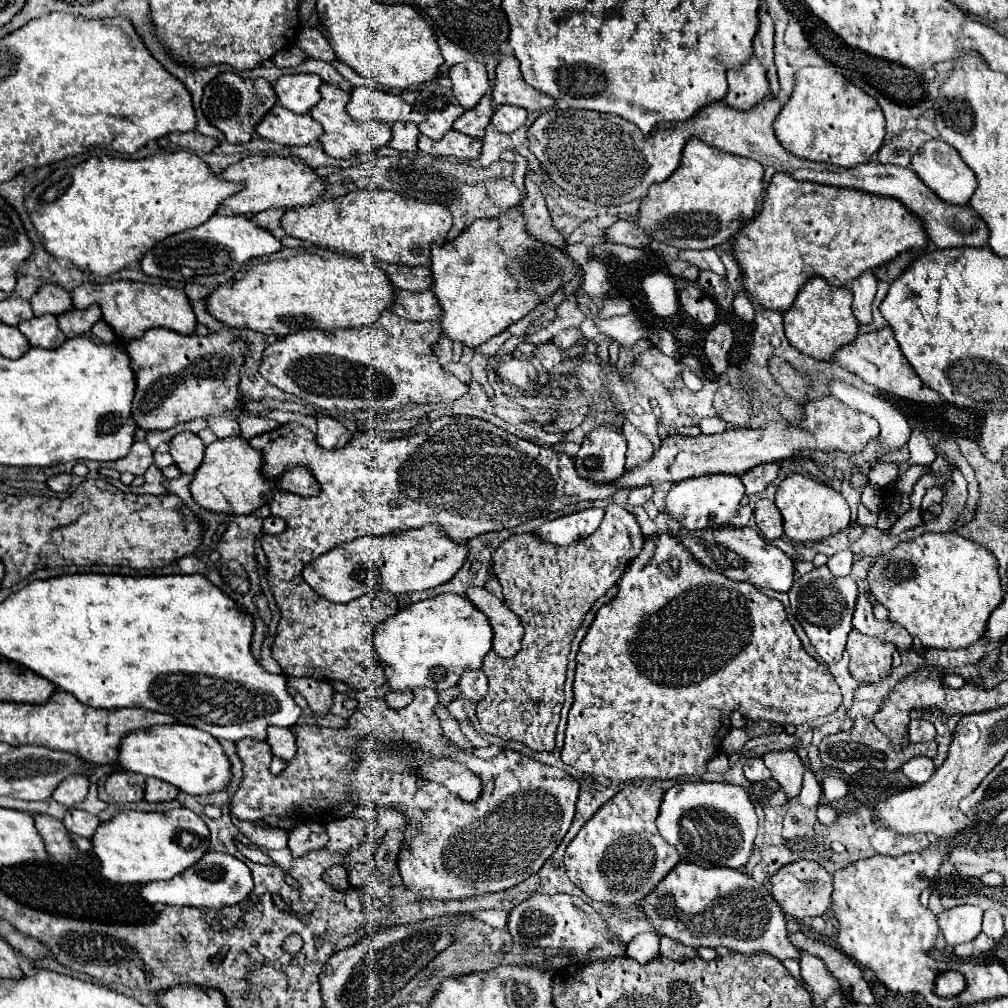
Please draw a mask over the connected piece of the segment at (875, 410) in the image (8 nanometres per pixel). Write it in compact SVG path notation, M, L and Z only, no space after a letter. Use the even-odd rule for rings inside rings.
M834 380L830 388L832 388L832 394L840 398L844 404L860 412L866 412L878 420L880 448L878 448L876 462L880 462L886 454L900 450L908 442L910 432L912 432L908 426L908 420L888 398L884 398L882 394L868 394L868 392L856 390L854 386L840 380Z

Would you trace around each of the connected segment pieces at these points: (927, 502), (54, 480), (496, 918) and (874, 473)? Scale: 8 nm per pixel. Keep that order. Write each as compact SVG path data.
M938 486L928 488L928 490L926 490L926 494L924 494L924 500L922 500L922 510L930 508L932 504L938 504L938 502L942 502L943 496L944 491L942 490L942 488Z
M56 474L56 476L50 476L46 484L56 494L62 494L62 492L68 492L70 490L70 480L72 480L70 474Z
M484 910L484 912L476 912L474 918L484 920L486 924L490 924L494 928L504 928L508 924L508 912L506 910Z
M880 462L870 470L870 484L876 488L884 488L894 482L900 474L900 462Z

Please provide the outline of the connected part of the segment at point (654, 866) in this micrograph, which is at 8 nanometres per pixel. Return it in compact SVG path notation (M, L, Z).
M630 782L600 806L600 810L580 828L576 838L566 846L564 866L568 878L592 900L604 900L630 910L640 898L660 882L678 862L678 850L668 844L658 828L656 818L662 802L662 788L648 782Z

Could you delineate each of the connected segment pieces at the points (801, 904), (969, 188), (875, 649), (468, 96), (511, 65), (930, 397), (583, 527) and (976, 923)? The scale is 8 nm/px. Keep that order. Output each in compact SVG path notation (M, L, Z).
M798 860L782 866L770 878L770 884L772 884L772 896L776 898L776 902L780 902L780 906L784 906L784 912L796 920L822 916L832 902L832 874L828 874L818 862L812 862L812 860Z
M928 140L914 156L912 156L912 168L918 174L918 178L946 204L964 206L968 204L972 192L976 190L978 182L974 172L964 164L964 160L958 156L958 150L944 144L942 140Z
M852 630L848 634L846 652L850 656L850 674L854 680L872 684L884 680L892 670L892 654L896 646L892 642L882 642Z
M468 60L450 68L450 80L454 86L454 96L464 110L474 108L476 102L488 92L486 64L478 60Z
M512 54L500 56L494 80L494 102L526 108L528 112L546 112L556 100L528 86L520 74L520 62Z
M880 328L880 330L868 332L868 334L858 334L858 338L854 342L840 346L840 350L836 350L832 354L832 362L836 362L840 368L844 368L848 372L854 372L854 374L866 378L868 384L878 386L888 396L906 398L906 400L924 402L924 404L942 402L940 394L936 394L932 388L928 388L920 382L918 374L912 370L910 362L904 358L902 350L898 348L898 342L894 340L894 334L890 328Z
M586 508L550 522L544 522L542 528L538 528L540 538L558 544L558 546L566 546L572 542L578 542L580 538L590 536L602 522L604 518L604 510L602 508Z
M968 904L956 906L940 912L938 924L950 946L970 942L980 934L982 910L978 906L968 906Z

